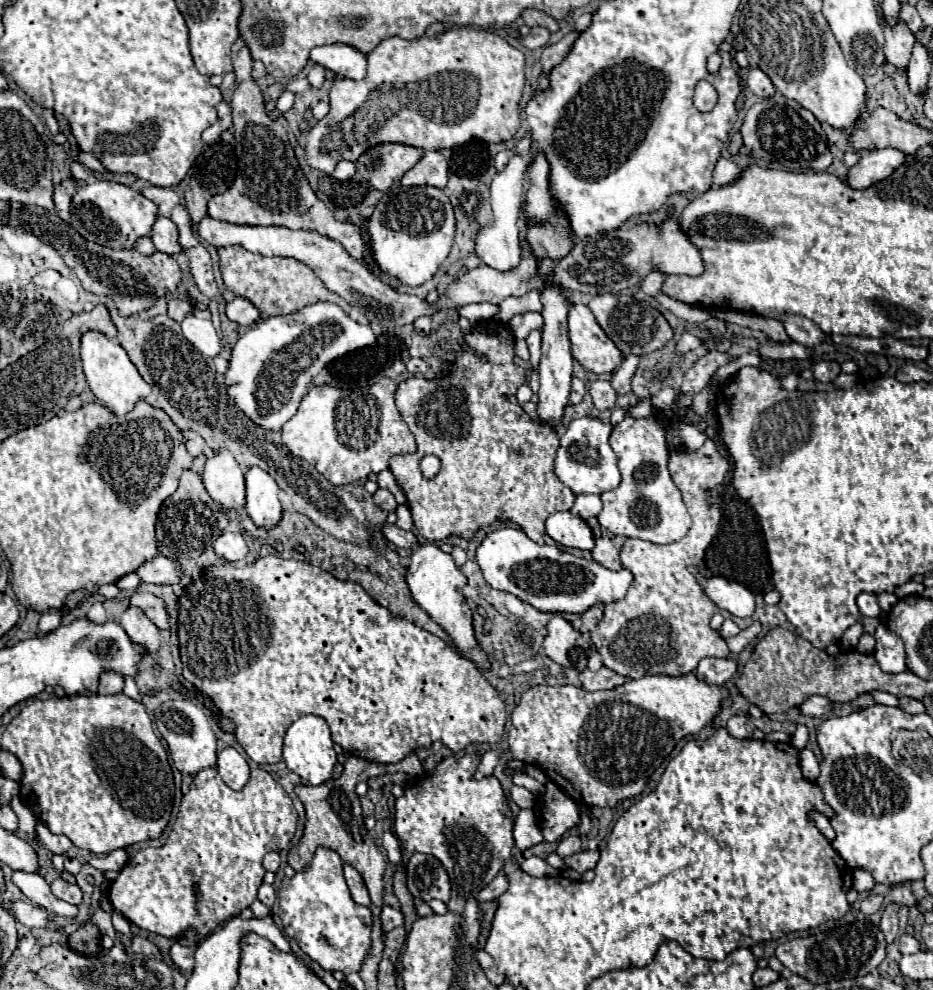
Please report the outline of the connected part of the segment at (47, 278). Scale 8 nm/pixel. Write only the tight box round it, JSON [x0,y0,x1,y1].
[32,269,60,289]

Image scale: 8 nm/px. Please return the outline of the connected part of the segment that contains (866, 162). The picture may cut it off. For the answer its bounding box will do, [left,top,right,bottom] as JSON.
[846,147,906,189]

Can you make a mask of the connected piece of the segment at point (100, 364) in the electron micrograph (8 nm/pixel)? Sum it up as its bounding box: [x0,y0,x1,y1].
[80,331,152,415]

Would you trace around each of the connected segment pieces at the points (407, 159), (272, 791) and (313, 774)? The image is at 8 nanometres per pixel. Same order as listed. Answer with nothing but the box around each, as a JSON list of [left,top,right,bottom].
[[356,143,424,191],[110,769,298,937],[284,715,336,785]]

